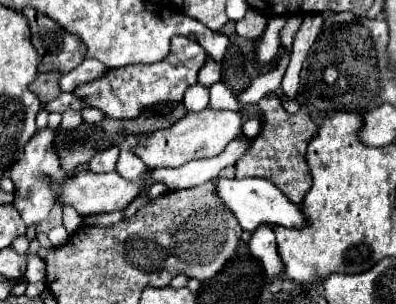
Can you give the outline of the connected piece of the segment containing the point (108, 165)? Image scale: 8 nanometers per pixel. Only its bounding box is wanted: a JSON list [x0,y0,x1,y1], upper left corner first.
[89,146,119,172]

